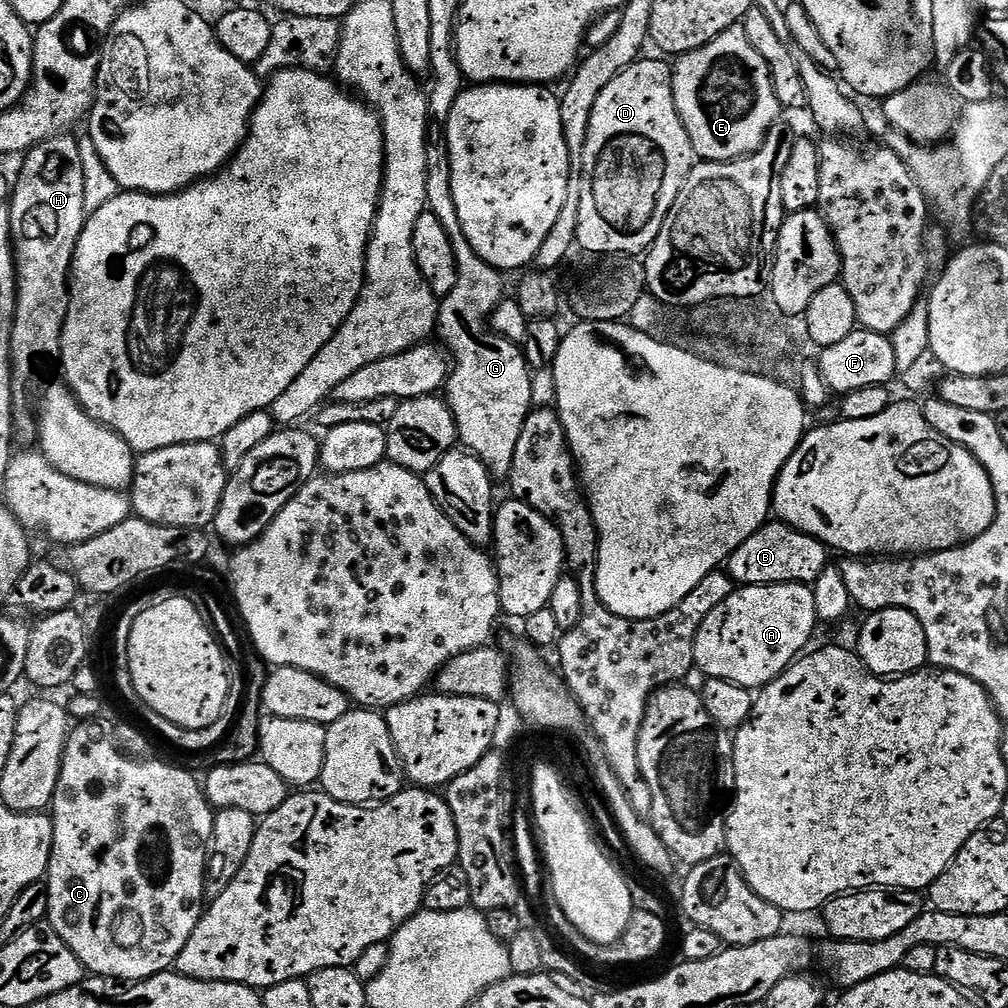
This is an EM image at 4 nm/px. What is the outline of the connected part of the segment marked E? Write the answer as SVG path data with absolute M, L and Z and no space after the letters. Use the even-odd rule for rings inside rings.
M743 26L728 28L706 46L679 57L672 70L672 89L676 109L692 143L692 151L704 162L741 160L751 152L757 152L768 131L781 119L782 109L774 94L770 70L766 62L762 62L762 54L750 46L750 38L746 38Z

